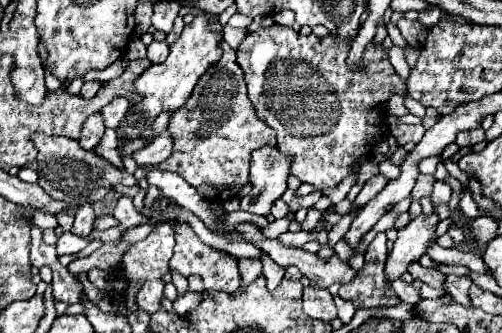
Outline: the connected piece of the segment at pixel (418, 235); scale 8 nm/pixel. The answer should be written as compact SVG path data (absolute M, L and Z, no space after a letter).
M435 213L431 217L419 215L405 229L399 231L399 237L397 237L397 241L389 253L389 259L385 263L385 283L389 287L395 279L401 279L403 273L407 271L407 267L423 255L427 241L435 239L433 237L435 225L437 225Z

